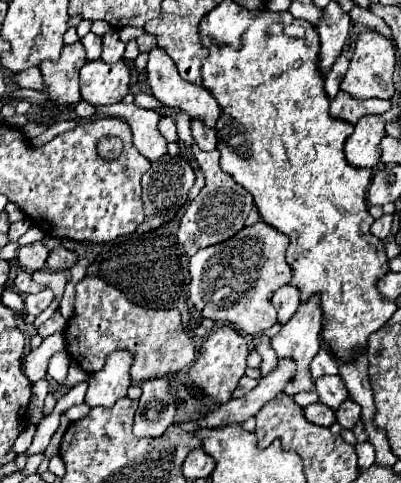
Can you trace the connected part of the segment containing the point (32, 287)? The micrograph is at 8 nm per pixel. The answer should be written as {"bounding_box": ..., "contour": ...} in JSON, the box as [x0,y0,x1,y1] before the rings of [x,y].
{"bounding_box":[14,271,46,295],"contour":[[[20,271],[20,273],[16,275],[16,279],[14,279],[14,289],[20,291],[20,293],[26,293],[26,295],[28,295],[28,293],[40,293],[40,291],[44,291],[46,285],[38,285],[38,283],[34,283],[32,277],[30,277],[30,273]]]}

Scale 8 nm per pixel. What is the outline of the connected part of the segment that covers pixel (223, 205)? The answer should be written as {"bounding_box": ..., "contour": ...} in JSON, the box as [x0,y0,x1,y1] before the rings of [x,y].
{"bounding_box":[178,143,254,257],"contour":[[[196,143],[192,149],[194,149],[194,157],[196,157],[198,165],[202,167],[202,171],[206,175],[206,185],[200,191],[200,195],[188,205],[184,217],[180,219],[178,241],[184,245],[188,257],[192,257],[198,249],[222,243],[222,241],[230,239],[232,235],[236,235],[244,227],[246,217],[254,205],[252,195],[246,189],[242,189],[228,173],[222,171],[222,167],[218,163],[218,159],[220,159],[218,151],[202,151],[196,147]]]}

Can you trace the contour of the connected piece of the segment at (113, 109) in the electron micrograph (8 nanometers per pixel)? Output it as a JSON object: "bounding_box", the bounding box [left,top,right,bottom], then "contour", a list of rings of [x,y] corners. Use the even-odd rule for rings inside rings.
{"bounding_box":[98,103,168,161],"contour":[[[116,103],[108,107],[98,107],[98,115],[102,117],[120,117],[124,119],[134,133],[134,147],[148,159],[156,161],[162,155],[168,153],[168,141],[160,135],[158,131],[158,121],[160,115],[150,109],[142,109],[138,105],[126,105],[126,103]]]}

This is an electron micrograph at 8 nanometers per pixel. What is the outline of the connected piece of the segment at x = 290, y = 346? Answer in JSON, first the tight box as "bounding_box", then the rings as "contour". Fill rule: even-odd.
{"bounding_box":[270,299,322,395],"contour":[[[310,299],[308,303],[302,303],[298,307],[296,315],[270,341],[272,343],[272,349],[280,357],[288,357],[288,359],[296,361],[296,375],[284,387],[284,393],[286,395],[296,395],[300,391],[310,391],[314,387],[314,381],[312,381],[312,375],[310,375],[308,365],[314,359],[314,355],[320,351],[320,331],[322,331],[322,311],[320,311],[320,303],[316,299]]]}

